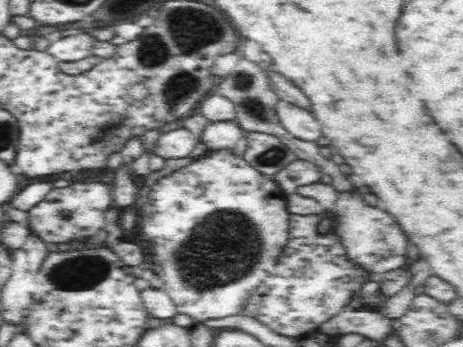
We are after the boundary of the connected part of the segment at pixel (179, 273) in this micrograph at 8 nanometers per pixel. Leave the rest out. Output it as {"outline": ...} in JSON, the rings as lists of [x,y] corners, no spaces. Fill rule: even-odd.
{"outline":[[[232,147],[208,149],[188,165],[160,177],[150,187],[142,207],[144,219],[140,229],[144,239],[150,241],[152,255],[160,267],[158,274],[164,275],[162,280],[172,281],[172,285],[182,281],[184,285],[174,285],[166,293],[180,313],[197,321],[236,315],[260,285],[270,283],[272,273],[280,269],[278,257],[288,243],[288,209],[284,197],[284,191],[272,177],[252,169]]]}

